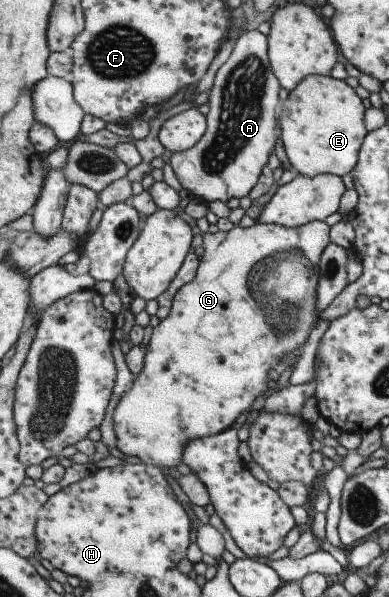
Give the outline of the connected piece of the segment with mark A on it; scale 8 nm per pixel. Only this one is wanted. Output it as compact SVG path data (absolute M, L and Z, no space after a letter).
M258 30L243 33L232 49L228 60L218 69L212 87L208 91L208 113L206 116L206 133L190 149L174 152L171 166L184 189L195 197L195 200L227 202L232 197L240 199L249 195L257 184L261 171L268 163L268 157L274 151L278 141L279 129L276 119L276 106L279 105L278 92L281 85L272 71L267 46L267 35Z

